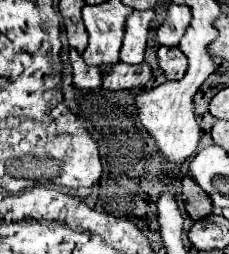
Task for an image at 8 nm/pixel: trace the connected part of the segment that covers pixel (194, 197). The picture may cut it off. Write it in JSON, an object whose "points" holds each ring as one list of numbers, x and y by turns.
{"points":[[184,176,184,180,182,180,182,196,184,196,186,212,190,214,192,220,200,220,200,218,206,218,212,214,210,196,190,176]]}

